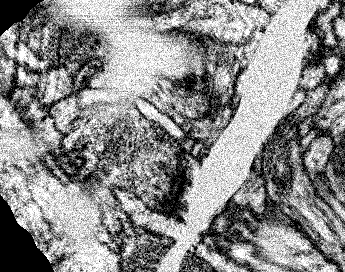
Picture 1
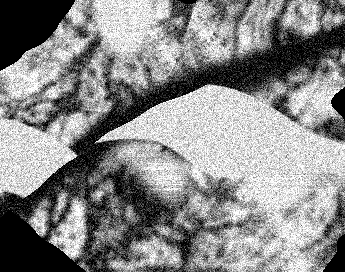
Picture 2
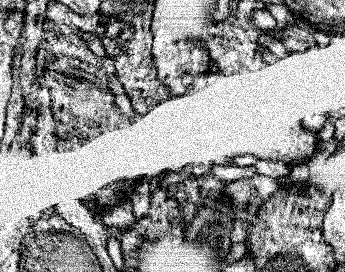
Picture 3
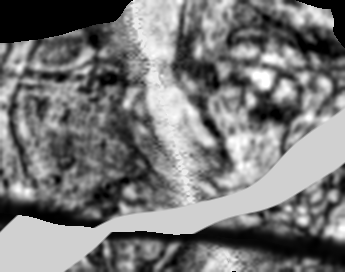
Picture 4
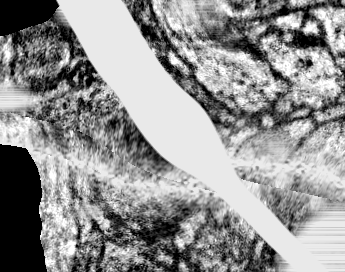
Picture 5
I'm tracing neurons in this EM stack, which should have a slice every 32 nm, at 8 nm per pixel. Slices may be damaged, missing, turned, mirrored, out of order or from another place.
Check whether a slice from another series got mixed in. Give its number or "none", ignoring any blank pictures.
none

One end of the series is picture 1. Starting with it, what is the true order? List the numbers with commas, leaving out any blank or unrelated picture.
1, 3, 2, 4, 5

